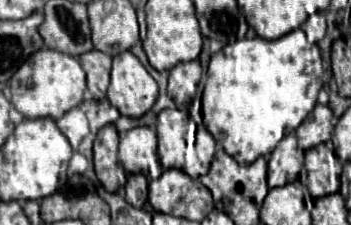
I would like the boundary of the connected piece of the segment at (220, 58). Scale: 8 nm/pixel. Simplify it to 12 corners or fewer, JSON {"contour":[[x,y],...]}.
{"contour":[[302,29],[210,59],[203,123],[230,157],[270,155],[314,109]]}

